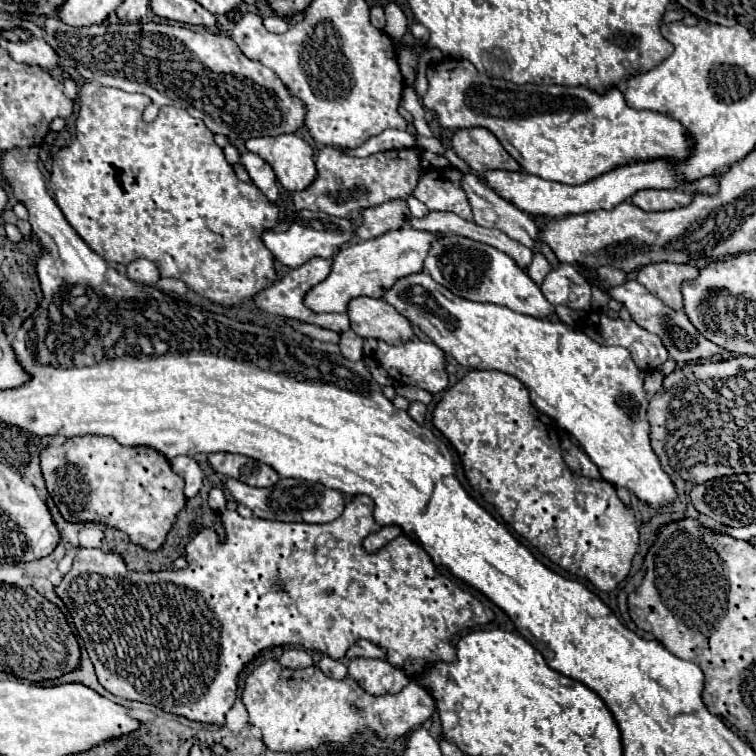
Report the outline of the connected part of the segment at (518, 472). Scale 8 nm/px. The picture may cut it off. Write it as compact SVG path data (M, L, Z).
M473 370L455 386L447 388L433 412L433 424L459 452L469 484L497 508L499 516L511 524L519 536L529 540L553 564L607 592L625 580L639 546L633 510L623 506L609 482L581 478L567 468L561 456L559 426L531 404L529 390L523 382L505 372Z

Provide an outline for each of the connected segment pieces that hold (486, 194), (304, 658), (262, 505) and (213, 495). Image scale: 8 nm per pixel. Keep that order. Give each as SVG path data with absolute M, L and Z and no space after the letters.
M463 174L463 180L461 180L465 192L467 192L467 198L471 202L471 208L473 208L473 214L475 214L475 222L479 226L485 226L485 228L497 228L497 230L503 230L509 238L525 244L527 248L531 248L533 252L537 254L543 254L547 260L549 258L557 258L553 256L553 250L539 240L539 226L525 214L521 212L519 208L513 208L513 204L509 204L507 200L501 200L487 184L479 184L479 180L473 176L473 174Z
M287 648L287 650L283 652L283 656L279 658L279 662L281 662L281 666L285 666L285 668L297 670L297 668L307 668L307 666L311 666L311 664L313 664L313 656L311 656L307 650L303 650L303 648Z
M221 478L221 484L233 500L239 504L247 506L253 510L257 518L263 520L279 520L279 522L311 522L311 524L323 524L323 522L333 522L335 518L341 516L345 500L343 494L337 490L331 490L323 484L307 482L307 480L295 480L295 478L281 478L275 486L269 488L253 488L247 486L239 480L233 478Z
M213 488L209 492L209 508L213 512L223 512L225 510L225 496L223 496L221 488Z

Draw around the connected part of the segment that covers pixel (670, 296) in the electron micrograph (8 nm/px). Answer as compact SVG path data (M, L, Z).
M647 264L645 268L637 270L637 282L643 284L653 296L657 296L667 306L681 310L683 296L681 296L681 282L695 278L699 270L689 264Z

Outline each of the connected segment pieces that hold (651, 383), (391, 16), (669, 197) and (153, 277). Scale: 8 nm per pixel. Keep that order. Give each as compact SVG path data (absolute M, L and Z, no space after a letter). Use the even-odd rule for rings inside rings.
M653 370L653 372L645 374L645 384L643 384L643 388L645 388L647 396L657 394L657 392L661 390L661 382L663 382L663 372L661 372L661 370Z
M387 2L385 8L385 14L387 14L387 26L385 26L385 32L393 38L401 38L405 32L407 32L407 20L405 20L405 14L401 12L399 6L395 6L393 2Z
M641 190L631 198L631 202L645 212L673 210L687 206L691 202L691 194L683 190Z
M141 258L141 260L135 260L127 266L127 278L135 280L135 282L141 282L141 284L155 286L157 280L159 280L159 270L153 262Z

